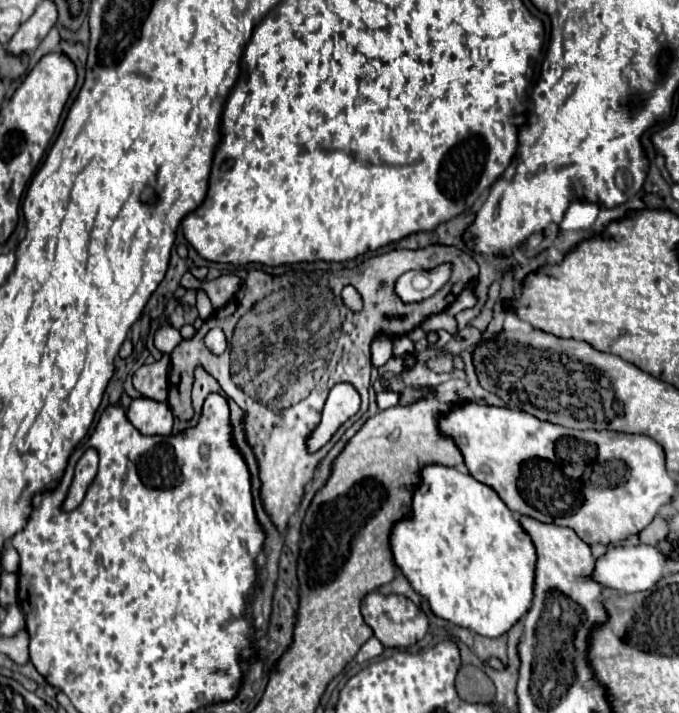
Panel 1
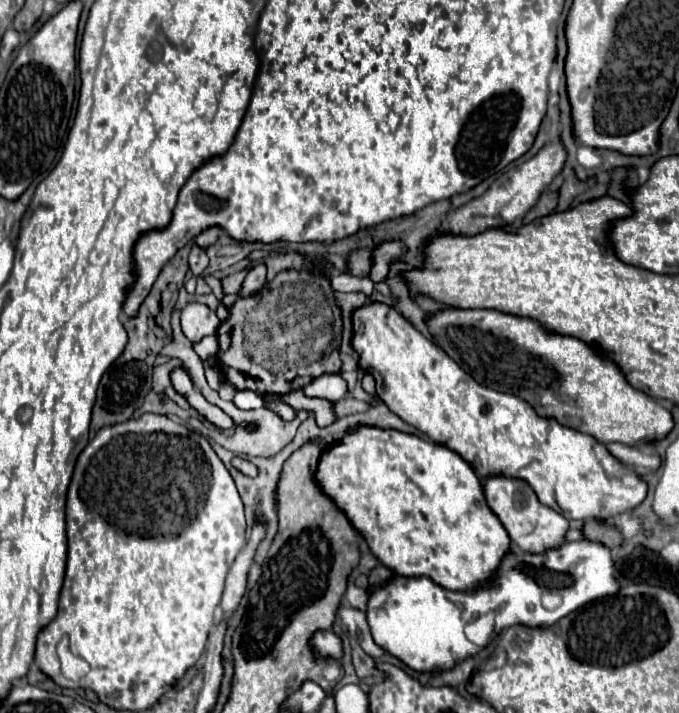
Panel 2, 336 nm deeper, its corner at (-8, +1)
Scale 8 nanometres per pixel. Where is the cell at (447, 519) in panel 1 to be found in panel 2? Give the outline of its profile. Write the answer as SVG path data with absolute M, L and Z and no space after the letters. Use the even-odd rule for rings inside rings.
M360 426L346 434L340 444L324 450L316 480L366 538L372 554L398 576L428 576L448 590L472 592L472 588L480 588L496 572L504 552L510 552L510 536L488 508L482 480L472 466L450 448L414 434Z

